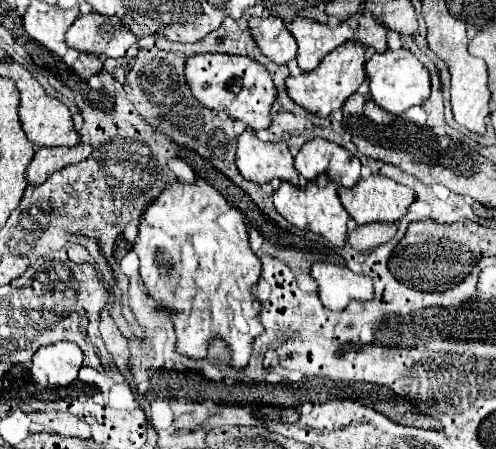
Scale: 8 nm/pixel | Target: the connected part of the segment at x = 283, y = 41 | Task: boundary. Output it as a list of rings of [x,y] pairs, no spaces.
[[[252,16],[248,20],[252,38],[260,46],[260,50],[276,64],[288,64],[296,56],[296,40],[284,22],[276,16],[258,18]]]

